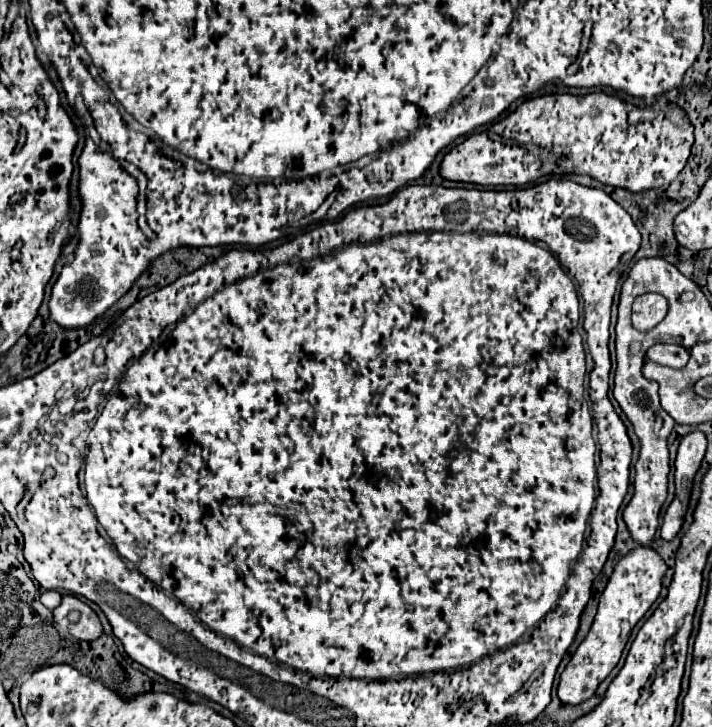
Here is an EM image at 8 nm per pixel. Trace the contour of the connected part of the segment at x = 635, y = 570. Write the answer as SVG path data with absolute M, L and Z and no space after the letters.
M637 547L629 555L625 555L613 569L607 587L599 599L599 611L595 621L583 639L583 643L573 653L569 665L561 673L561 681L557 687L557 695L567 705L577 705L589 699L599 683L613 671L619 663L619 657L625 649L625 643L631 635L631 629L637 621L649 611L661 591L661 577L665 575L667 565L663 559L649 547Z

